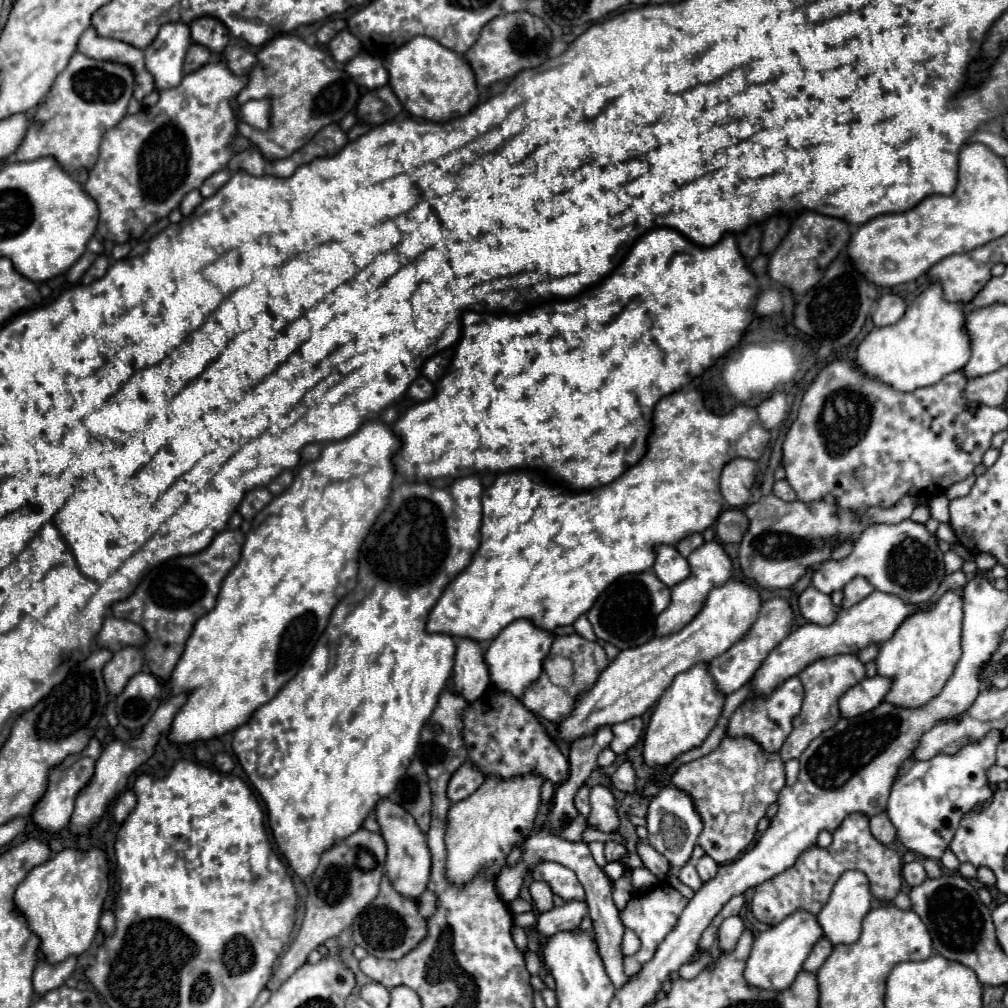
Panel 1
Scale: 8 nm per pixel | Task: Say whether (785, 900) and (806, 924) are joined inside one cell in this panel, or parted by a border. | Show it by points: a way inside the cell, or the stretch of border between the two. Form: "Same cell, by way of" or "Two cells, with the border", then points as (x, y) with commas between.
Two cells, with the border (764, 927), (776, 926), (776, 924), (780, 924), (782, 920), (791, 916), (794, 912), (804, 911), (817, 916)

